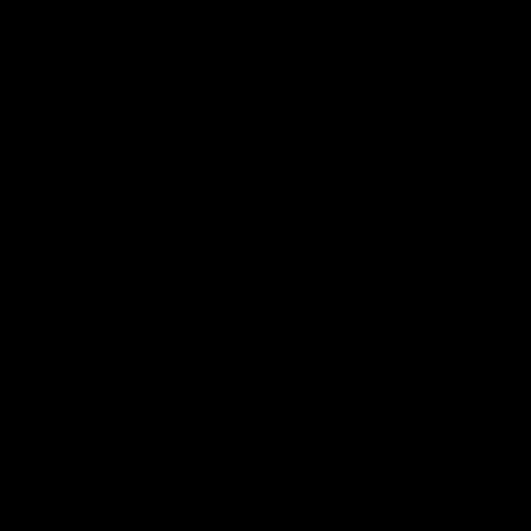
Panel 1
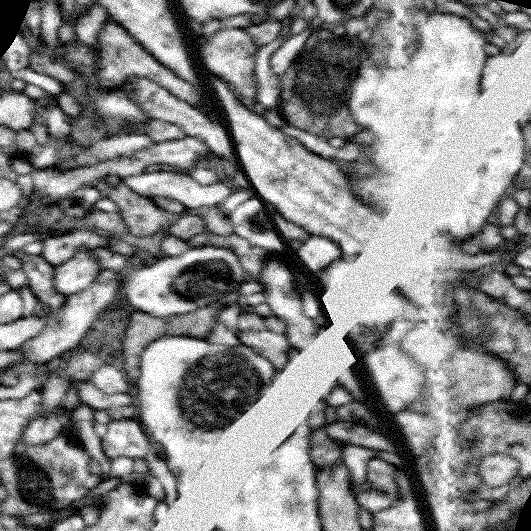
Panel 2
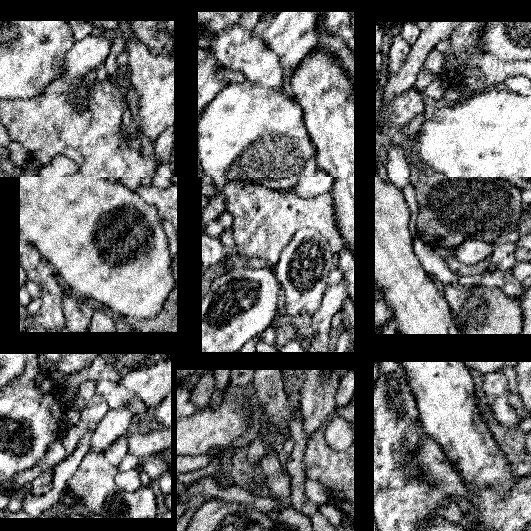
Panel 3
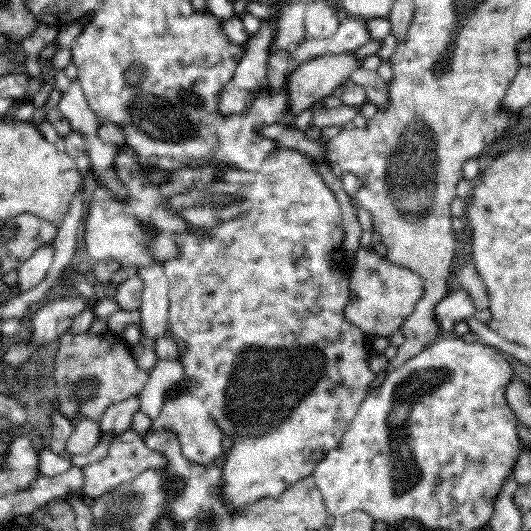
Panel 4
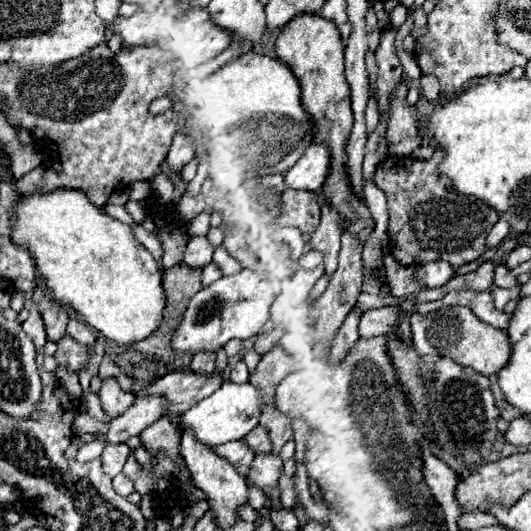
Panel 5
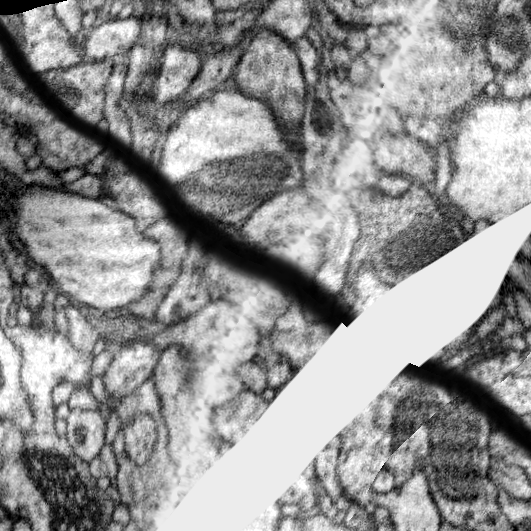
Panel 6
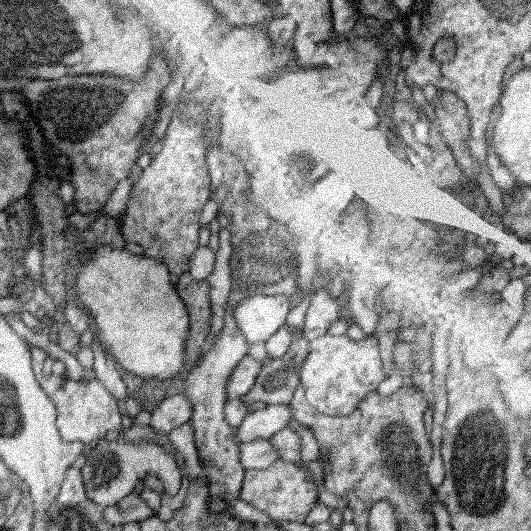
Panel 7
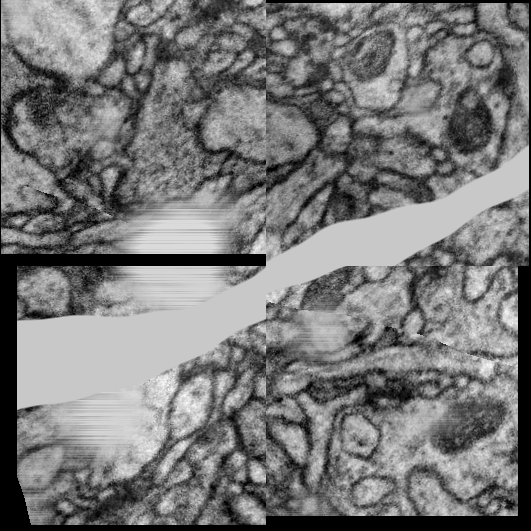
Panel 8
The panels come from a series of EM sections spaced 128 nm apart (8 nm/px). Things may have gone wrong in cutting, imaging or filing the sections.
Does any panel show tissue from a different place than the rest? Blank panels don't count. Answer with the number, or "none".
4

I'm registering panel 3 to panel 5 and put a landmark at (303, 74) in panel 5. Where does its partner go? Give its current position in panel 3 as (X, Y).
(315, 95)

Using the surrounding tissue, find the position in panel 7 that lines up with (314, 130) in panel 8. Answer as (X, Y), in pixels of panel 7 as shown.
(170, 382)

